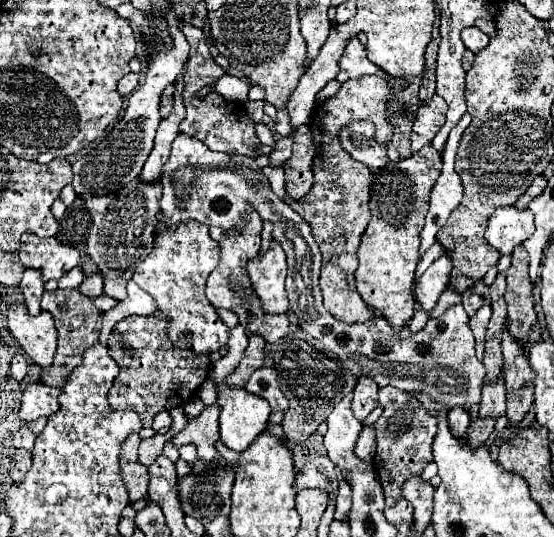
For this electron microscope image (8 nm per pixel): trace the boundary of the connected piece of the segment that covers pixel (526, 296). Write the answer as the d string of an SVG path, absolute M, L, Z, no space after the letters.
M523 246L513 250L513 262L507 270L507 330L519 340L521 346L527 344L527 336L531 326L535 324L535 310L533 310L533 284L529 280L529 256Z

